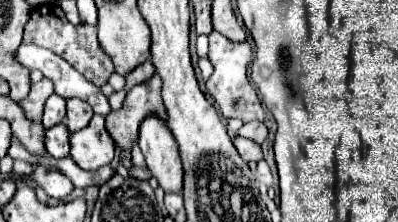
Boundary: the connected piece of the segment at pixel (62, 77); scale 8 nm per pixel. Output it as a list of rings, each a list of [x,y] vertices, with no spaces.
[[[20,45],[16,59],[28,69],[42,71],[44,77],[48,77],[54,83],[54,93],[58,93],[60,97],[64,99],[78,97],[86,101],[94,109],[94,113],[104,117],[110,113],[108,99],[100,93],[100,89],[86,81],[84,75],[80,75],[60,55],[54,55],[52,51],[36,45]]]

